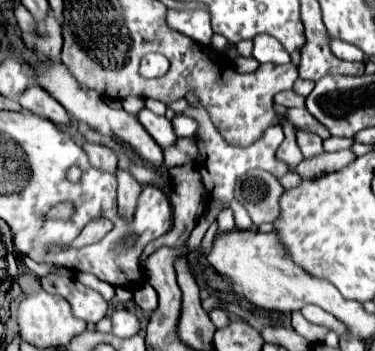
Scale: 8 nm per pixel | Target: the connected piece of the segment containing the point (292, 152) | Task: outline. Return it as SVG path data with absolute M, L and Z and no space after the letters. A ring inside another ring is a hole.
M280 118L280 124L285 133L285 140L276 152L279 160L287 163L290 171L295 172L298 164L303 160L303 155L298 148L293 126L285 118Z

